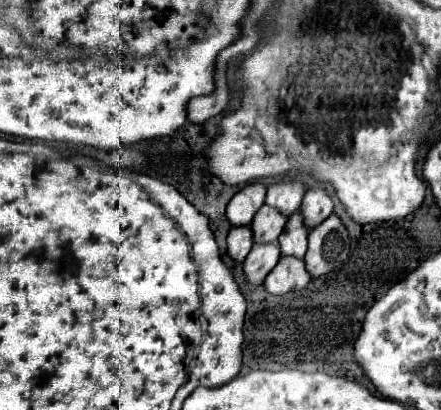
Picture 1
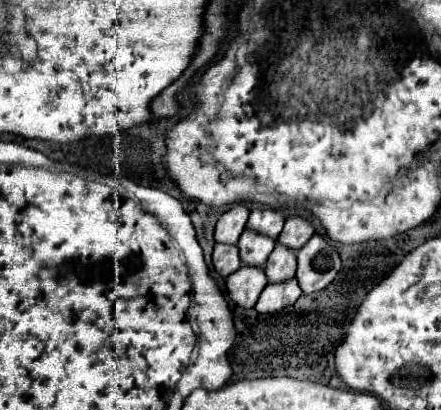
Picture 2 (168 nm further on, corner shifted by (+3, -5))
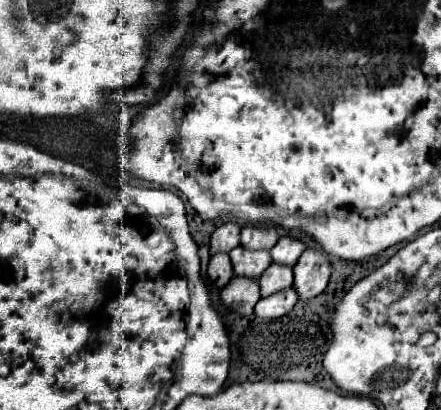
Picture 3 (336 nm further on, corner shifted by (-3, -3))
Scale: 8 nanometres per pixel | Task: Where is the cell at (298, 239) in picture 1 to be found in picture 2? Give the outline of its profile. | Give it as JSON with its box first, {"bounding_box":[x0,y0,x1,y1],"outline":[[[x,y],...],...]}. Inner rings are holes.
{"bounding_box":[266,243,296,283],"outline":[[[276,243],[274,251],[266,261],[266,275],[268,283],[292,279],[296,275],[296,251],[282,243]]]}

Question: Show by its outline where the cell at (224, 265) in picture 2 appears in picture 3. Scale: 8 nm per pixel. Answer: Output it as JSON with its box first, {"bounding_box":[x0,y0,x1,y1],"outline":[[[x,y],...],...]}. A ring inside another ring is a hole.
{"bounding_box":[208,253,234,289],"outline":[[[224,253],[214,255],[214,257],[210,259],[210,263],[208,263],[208,279],[210,279],[218,289],[222,289],[232,277],[234,277],[234,273],[232,273],[230,257],[224,255]]]}

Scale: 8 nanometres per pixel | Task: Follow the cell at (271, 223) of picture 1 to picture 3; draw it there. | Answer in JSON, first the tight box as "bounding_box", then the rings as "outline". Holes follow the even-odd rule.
{"bounding_box":[228,247,270,279],"outline":[[[236,247],[228,253],[228,257],[232,261],[232,269],[236,277],[258,279],[270,265],[268,251],[244,251],[242,247]]]}

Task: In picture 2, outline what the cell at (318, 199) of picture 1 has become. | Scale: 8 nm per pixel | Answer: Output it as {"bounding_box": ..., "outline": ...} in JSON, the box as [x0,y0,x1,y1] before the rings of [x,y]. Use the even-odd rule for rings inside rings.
{"bounding_box":[278,213,314,251],"outline":[[[294,213],[294,215],[290,215],[286,219],[286,225],[284,225],[278,241],[288,245],[290,249],[298,251],[312,235],[314,235],[312,221],[306,215],[302,215],[302,213]]]}

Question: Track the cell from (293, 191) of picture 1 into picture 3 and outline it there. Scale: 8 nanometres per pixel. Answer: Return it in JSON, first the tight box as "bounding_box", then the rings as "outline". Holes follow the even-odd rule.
{"bounding_box":[240,225,278,251],"outline":[[[246,225],[242,227],[240,247],[248,251],[272,249],[278,241],[278,231],[274,225]]]}

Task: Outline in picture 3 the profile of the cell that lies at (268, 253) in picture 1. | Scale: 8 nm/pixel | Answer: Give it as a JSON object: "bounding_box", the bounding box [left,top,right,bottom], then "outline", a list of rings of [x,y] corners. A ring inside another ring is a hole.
{"bounding_box":[220,277,260,315],"outline":[[[234,277],[222,291],[220,291],[220,301],[224,307],[230,311],[236,311],[240,315],[252,315],[254,305],[260,299],[260,287],[258,281]]]}

